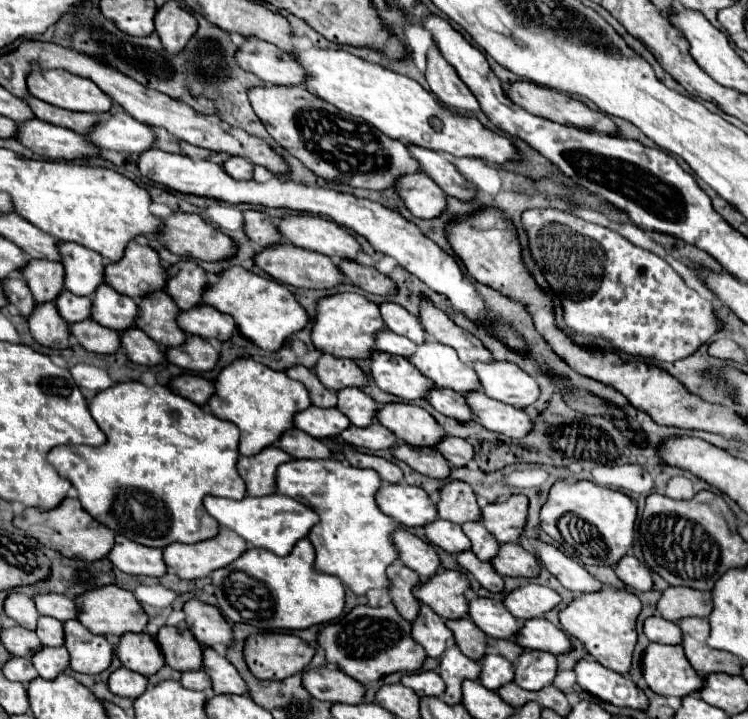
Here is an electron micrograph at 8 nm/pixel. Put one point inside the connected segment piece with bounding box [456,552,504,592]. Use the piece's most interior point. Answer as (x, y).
(483, 572)

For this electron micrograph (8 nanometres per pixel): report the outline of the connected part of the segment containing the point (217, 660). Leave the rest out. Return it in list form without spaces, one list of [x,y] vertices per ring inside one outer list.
[[[204,648],[204,672],[212,678],[214,694],[248,694],[248,686],[238,670],[216,650]]]

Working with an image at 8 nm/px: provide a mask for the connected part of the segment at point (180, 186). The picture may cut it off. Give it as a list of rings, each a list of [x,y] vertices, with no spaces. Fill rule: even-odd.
[[[158,148],[148,150],[146,154],[140,154],[138,168],[140,168],[142,176],[150,178],[152,182],[164,184],[166,188],[182,192],[182,194],[214,198],[214,200],[228,202],[228,204],[254,204],[254,206],[268,206],[268,208],[288,208],[288,210],[302,212],[302,214],[326,216],[326,218],[334,220],[336,224],[364,236],[374,246],[374,250],[396,258],[396,262],[402,268],[406,268],[416,278],[420,278],[434,292],[444,294],[452,302],[454,310],[462,312],[476,326],[488,330],[504,346],[508,346],[516,354],[528,354],[530,352],[526,340],[512,328],[510,322],[504,322],[502,318],[496,318],[490,310],[486,310],[484,298],[476,292],[474,284],[466,280],[456,258],[446,254],[434,240],[426,238],[414,222],[408,222],[396,210],[384,208],[378,202],[362,200],[362,198],[356,198],[352,194],[344,194],[344,192],[338,192],[338,190],[332,190],[332,188],[304,186],[304,184],[296,184],[292,180],[278,180],[276,176],[270,178],[264,184],[254,182],[254,180],[238,182],[230,174],[226,174],[226,170],[222,166],[218,166],[210,160],[194,162],[192,158],[188,158],[184,154],[170,154],[170,152],[158,150]]]

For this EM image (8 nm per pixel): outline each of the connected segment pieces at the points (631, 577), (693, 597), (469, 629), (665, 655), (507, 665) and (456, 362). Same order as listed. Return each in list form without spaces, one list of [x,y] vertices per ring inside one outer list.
[[[634,556],[622,558],[622,562],[618,562],[616,566],[616,576],[630,588],[646,592],[652,590],[654,580],[652,580],[652,572],[648,570],[648,566],[644,562],[640,562]]]
[[[674,588],[662,592],[662,598],[658,602],[658,612],[672,622],[680,622],[688,616],[700,616],[708,618],[712,612],[712,598],[706,592],[694,590],[694,588]]]
[[[460,618],[446,624],[452,628],[456,646],[462,650],[462,654],[466,654],[472,660],[480,660],[486,654],[488,636],[482,630],[478,630],[478,626],[474,626],[470,618]]]
[[[654,642],[644,652],[644,678],[656,694],[678,698],[700,692],[704,682],[704,676],[700,676],[686,660],[682,646]]]
[[[486,654],[480,664],[482,664],[480,684],[484,684],[488,690],[498,690],[514,680],[514,664],[502,656]]]
[[[426,340],[418,346],[416,356],[410,362],[414,362],[414,366],[418,366],[418,370],[422,370],[422,374],[426,374],[436,386],[450,388],[460,394],[480,390],[478,374],[470,366],[462,364],[454,350],[440,342]]]

